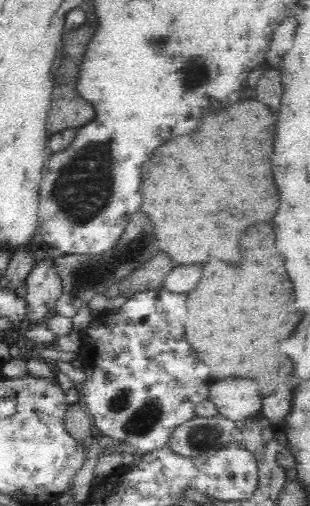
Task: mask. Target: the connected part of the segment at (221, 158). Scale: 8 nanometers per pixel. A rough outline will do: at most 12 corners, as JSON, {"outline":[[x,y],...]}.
{"outline":[[222,103],[142,171],[176,263],[272,221],[276,113]]}

